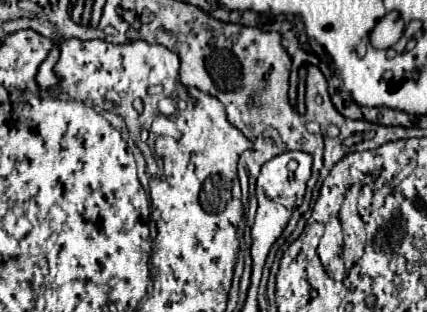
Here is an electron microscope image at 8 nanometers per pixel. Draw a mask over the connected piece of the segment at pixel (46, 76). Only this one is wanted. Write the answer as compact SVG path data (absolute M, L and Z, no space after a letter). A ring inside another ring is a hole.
M54 47L48 57L42 61L42 65L38 67L38 73L36 73L36 83L42 91L48 91L52 87L56 87L60 83L60 77L54 73L54 65L58 61L58 47Z

